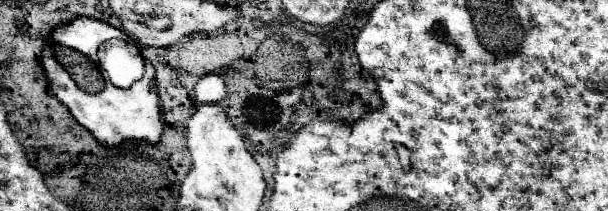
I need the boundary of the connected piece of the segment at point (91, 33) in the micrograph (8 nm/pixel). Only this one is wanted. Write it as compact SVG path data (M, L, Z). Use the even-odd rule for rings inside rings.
M75 17L53 29L53 43L65 43L65 47L73 47L73 51L81 51L81 55L89 55L89 59L97 59L97 49L107 39L129 39L117 27L93 19L93 17Z

